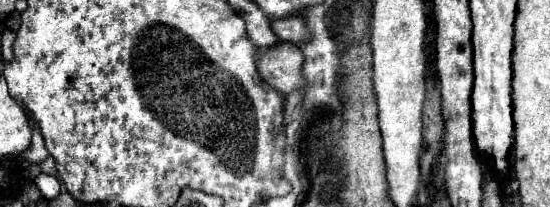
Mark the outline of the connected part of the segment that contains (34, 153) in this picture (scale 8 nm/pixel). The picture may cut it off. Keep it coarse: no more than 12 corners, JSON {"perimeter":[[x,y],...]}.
{"perimeter":[[37,124],[33,128],[33,144],[23,154],[31,164],[41,164],[49,152],[43,144]]}

